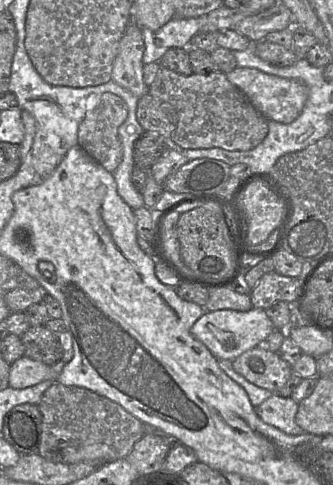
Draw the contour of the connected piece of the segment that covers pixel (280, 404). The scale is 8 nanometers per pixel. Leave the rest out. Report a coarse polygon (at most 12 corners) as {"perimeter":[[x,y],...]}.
{"perimeter":[[277,393],[255,408],[260,419],[288,435],[301,435],[298,403]]}

